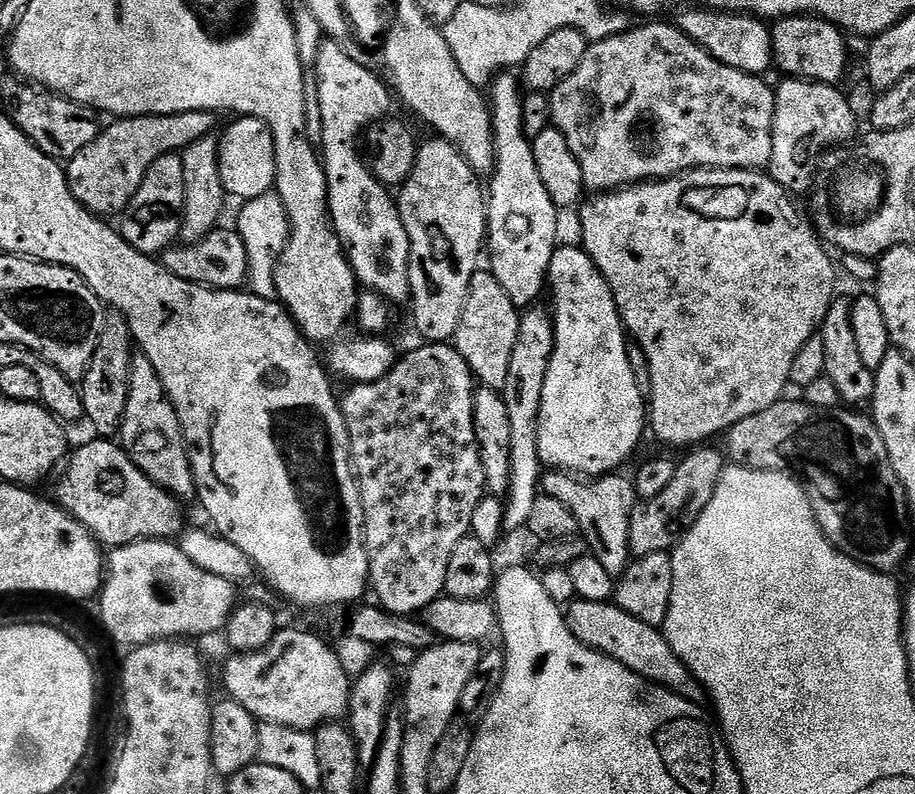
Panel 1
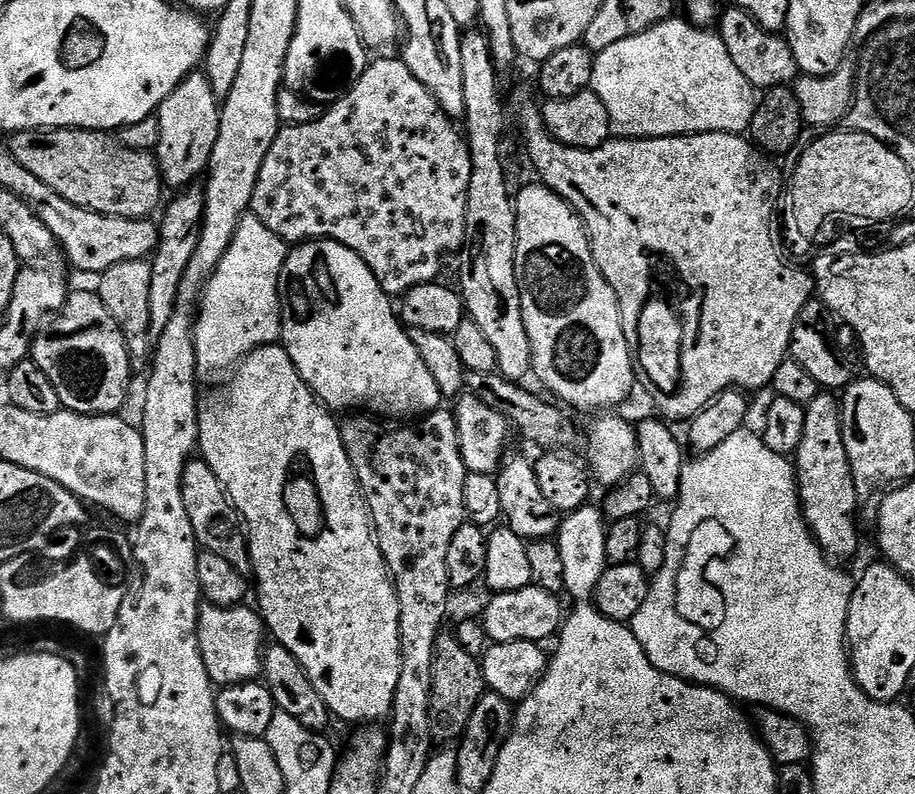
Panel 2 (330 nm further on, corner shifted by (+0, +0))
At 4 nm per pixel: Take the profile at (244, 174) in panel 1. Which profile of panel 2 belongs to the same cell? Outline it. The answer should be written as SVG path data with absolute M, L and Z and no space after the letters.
M373 59L368 67L364 69L362 78L353 88L343 93L314 122L306 126L281 127L279 134L274 138L274 146L270 146L270 154L262 162L262 170L258 174L258 182L254 186L254 198L250 209L251 215L257 216L266 226L266 230L274 230L278 238L282 238L284 243L295 246L304 243L306 240L332 240L336 244L346 246L370 266L370 270L378 278L382 290L393 298L402 298L414 286L431 284L437 279L440 267L444 264L444 259L451 252L459 253L464 246L464 235L466 234L466 202L468 201L468 187L470 186L470 150L465 133L454 125L453 117L447 116L442 110L442 106L410 74L410 66L404 64L403 59L396 60L376 60Z

